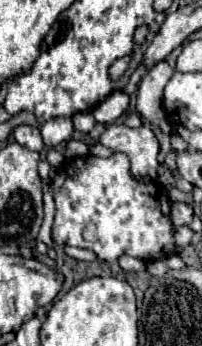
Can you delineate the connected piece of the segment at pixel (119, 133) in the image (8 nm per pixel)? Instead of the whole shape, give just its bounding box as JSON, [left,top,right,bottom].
[100,124,158,182]

